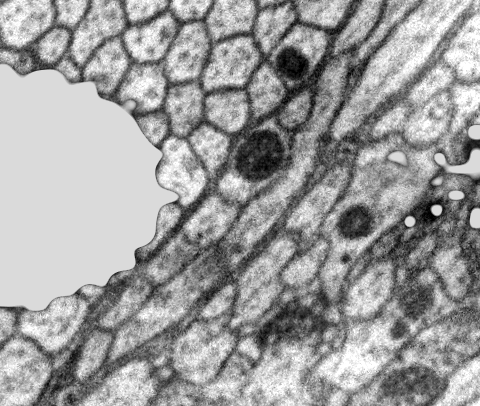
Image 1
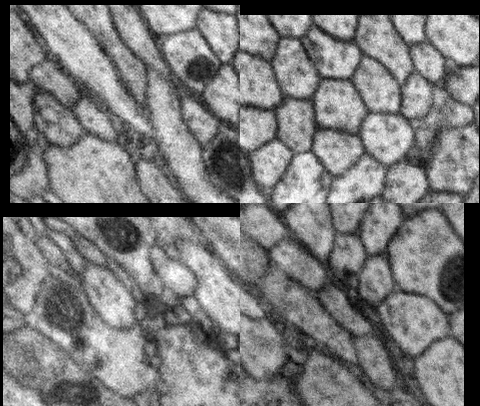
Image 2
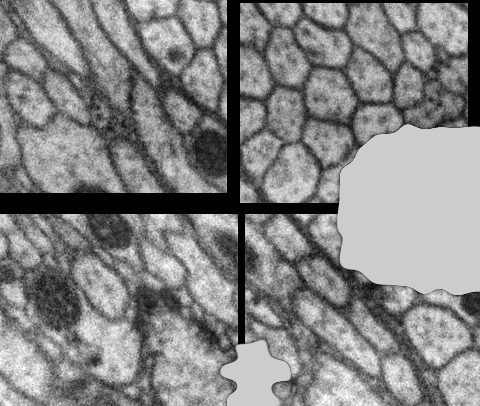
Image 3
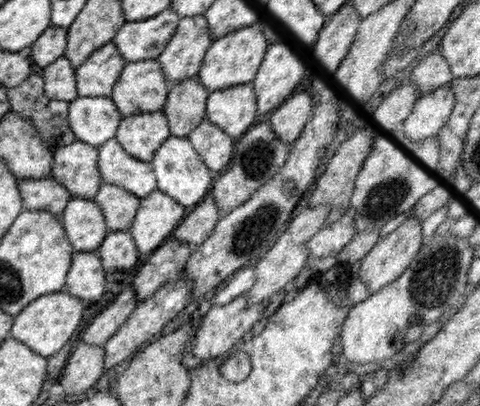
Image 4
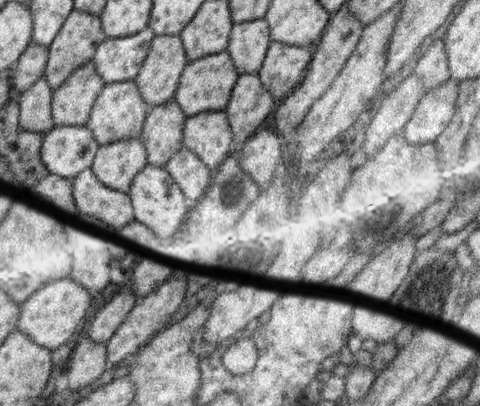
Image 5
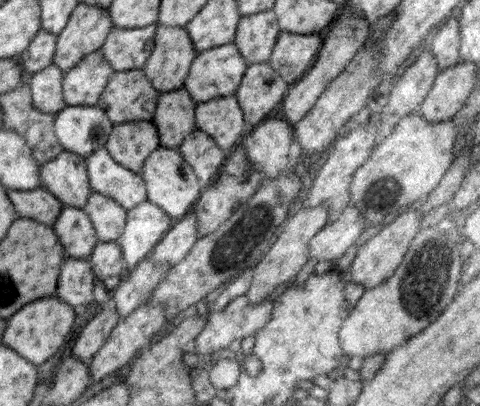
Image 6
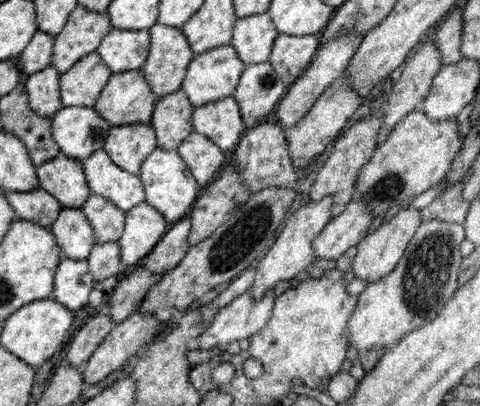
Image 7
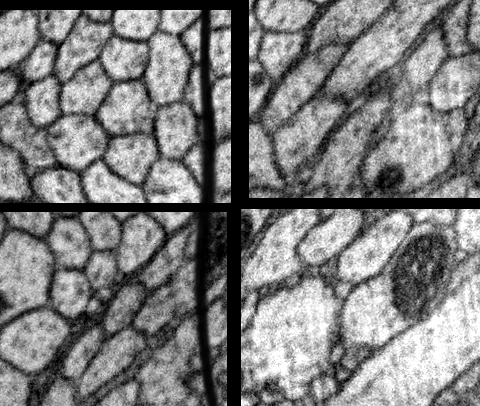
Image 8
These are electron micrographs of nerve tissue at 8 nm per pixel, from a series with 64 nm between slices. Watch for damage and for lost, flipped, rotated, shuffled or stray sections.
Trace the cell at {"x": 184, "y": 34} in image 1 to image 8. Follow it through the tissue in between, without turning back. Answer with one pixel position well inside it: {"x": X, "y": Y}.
{"x": 166, "y": 76}

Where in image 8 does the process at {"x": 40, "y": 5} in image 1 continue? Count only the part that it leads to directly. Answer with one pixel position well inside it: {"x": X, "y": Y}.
{"x": 13, "y": 35}

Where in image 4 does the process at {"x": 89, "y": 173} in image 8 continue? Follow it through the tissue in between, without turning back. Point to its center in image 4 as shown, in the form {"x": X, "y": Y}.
{"x": 117, "y": 168}

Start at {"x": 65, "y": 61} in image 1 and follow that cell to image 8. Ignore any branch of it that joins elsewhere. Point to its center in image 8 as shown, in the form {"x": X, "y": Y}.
{"x": 43, "y": 95}

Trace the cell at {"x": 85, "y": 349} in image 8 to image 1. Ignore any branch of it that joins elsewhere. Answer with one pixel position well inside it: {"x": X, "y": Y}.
{"x": 138, "y": 291}

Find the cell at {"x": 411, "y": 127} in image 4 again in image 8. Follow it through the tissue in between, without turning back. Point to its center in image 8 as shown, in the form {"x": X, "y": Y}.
{"x": 460, "y": 76}

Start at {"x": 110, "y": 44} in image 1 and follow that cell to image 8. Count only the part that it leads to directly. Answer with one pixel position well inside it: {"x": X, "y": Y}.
{"x": 84, "y": 93}

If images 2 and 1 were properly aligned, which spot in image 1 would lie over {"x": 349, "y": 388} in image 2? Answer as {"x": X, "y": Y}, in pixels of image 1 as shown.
{"x": 114, "y": 388}

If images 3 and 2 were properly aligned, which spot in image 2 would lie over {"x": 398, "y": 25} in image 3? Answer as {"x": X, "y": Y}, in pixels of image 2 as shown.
{"x": 410, "y": 37}

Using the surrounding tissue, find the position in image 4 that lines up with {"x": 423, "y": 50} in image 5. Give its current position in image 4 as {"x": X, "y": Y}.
{"x": 422, "y": 49}

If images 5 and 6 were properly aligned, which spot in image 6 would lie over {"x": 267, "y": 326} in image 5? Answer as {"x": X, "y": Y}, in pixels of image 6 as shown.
{"x": 252, "y": 346}

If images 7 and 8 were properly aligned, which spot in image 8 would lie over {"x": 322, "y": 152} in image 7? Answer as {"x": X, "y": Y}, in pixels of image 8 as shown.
{"x": 317, "y": 148}

